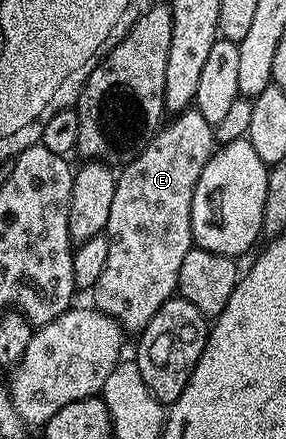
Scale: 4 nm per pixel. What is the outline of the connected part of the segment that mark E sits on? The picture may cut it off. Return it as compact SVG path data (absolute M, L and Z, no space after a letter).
M188 108L174 115L175 122L162 127L147 143L137 157L122 167L115 183L113 208L109 208L109 260L105 260L105 272L97 280L93 291L94 305L102 313L115 319L124 331L141 332L149 320L176 293L179 273L185 256L193 249L191 240L191 205L193 188L216 149L215 131L201 116L201 112Z

